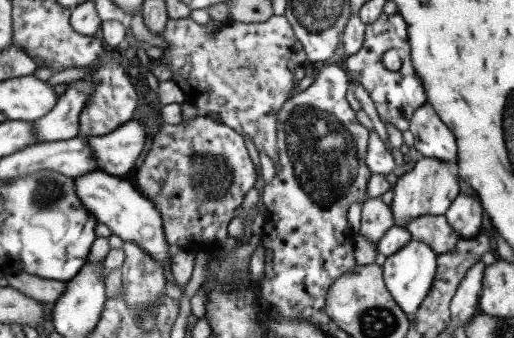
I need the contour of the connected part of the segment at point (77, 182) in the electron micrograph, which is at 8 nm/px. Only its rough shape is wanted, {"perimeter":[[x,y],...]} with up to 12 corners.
{"perimeter":[[104,171],[74,177],[96,223],[162,266],[172,258],[158,210]]}

